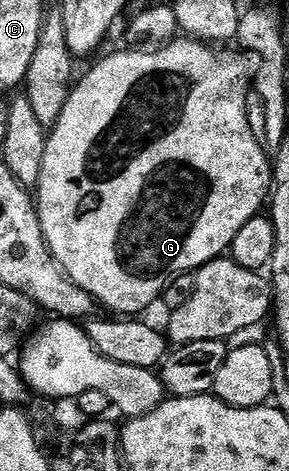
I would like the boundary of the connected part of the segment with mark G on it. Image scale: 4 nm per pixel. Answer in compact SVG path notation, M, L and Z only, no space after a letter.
M176 39L167 45L161 51L153 51L152 53L142 53L130 47L124 48L124 53L111 53L104 61L99 61L87 74L78 78L77 84L72 88L69 99L65 103L65 111L61 111L61 119L57 119L57 123L50 130L47 138L47 146L45 147L45 159L41 163L41 175L39 176L39 184L37 186L37 208L39 211L39 222L41 223L41 231L43 237L47 240L47 250L54 257L55 262L61 266L67 278L73 283L77 283L77 287L84 289L89 296L100 306L104 305L107 309L112 309L115 315L143 315L143 312L150 307L154 301L158 302L162 298L163 292L167 289L167 284L174 277L179 277L183 273L195 273L203 265L208 265L211 261L218 261L230 250L237 233L241 231L241 227L245 223L249 223L254 217L260 216L259 209L268 204L269 194L271 192L271 170L272 162L269 160L269 154L263 148L262 140L257 136L257 129L251 126L251 121L247 118L247 93L249 97L249 62L242 52L236 51L231 47L212 47L210 44L197 41L194 39Z

